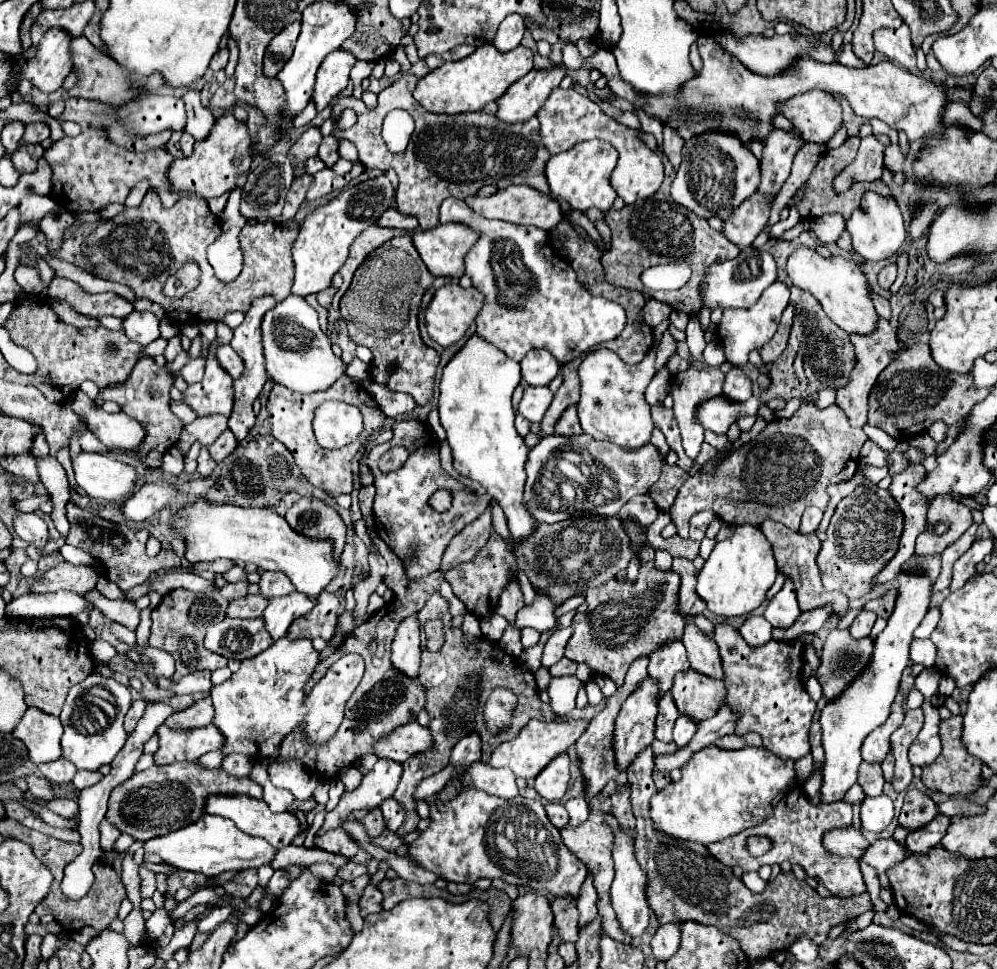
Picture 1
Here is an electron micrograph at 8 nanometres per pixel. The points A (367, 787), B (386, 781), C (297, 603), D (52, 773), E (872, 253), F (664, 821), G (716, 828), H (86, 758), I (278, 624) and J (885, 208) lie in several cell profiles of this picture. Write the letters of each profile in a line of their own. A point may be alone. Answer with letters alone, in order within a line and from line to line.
A B
C I
D
E J
F G
H

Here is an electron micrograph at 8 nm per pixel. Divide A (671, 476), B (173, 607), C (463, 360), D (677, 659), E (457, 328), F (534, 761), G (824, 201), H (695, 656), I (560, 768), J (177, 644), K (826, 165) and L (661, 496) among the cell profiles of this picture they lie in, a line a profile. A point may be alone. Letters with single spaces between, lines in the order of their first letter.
A L
B J
C
D
E
F
G K
H
I

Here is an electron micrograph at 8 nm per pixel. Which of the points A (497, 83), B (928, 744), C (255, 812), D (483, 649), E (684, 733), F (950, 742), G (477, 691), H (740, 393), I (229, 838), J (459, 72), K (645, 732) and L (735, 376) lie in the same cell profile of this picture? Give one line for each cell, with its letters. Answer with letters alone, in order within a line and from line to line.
A J
B
C
D G
E
F
H L
I
K

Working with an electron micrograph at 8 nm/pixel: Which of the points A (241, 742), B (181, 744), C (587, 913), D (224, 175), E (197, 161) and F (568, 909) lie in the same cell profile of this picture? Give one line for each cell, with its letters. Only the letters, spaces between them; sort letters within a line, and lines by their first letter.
A
B
C
D E
F

